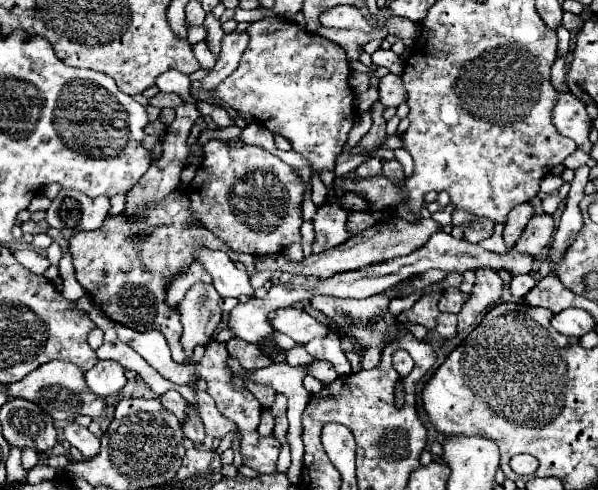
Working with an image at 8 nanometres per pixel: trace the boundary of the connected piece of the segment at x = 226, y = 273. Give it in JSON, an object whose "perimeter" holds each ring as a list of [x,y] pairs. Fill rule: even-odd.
{"perimeter":[[[205,246],[193,250],[195,262],[205,266],[205,270],[213,278],[213,286],[221,296],[253,296],[253,288],[249,284],[247,272],[241,272],[235,268],[231,258],[225,252],[209,250]]]}

